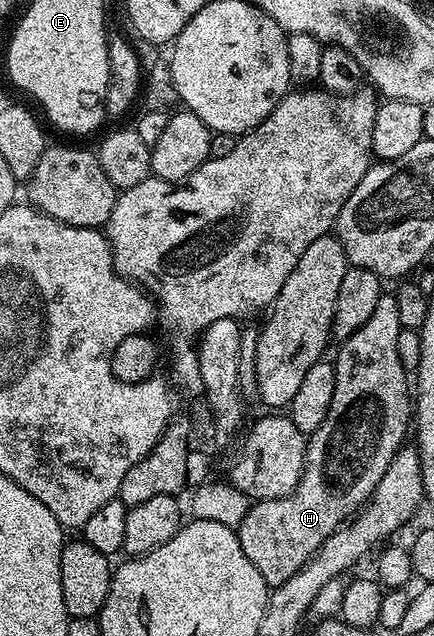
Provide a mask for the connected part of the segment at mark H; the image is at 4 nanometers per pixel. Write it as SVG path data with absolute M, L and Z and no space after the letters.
M384 294L377 302L377 310L373 310L373 314L365 321L365 326L361 326L361 330L357 330L347 340L342 341L338 345L339 353L333 356L335 365L333 402L329 402L329 414L325 414L325 422L321 422L321 426L317 426L317 430L310 433L309 439L306 441L307 452L303 456L303 473L297 486L289 495L282 496L279 500L260 500L252 503L247 509L245 518L239 524L237 535L241 542L241 550L245 550L245 558L249 558L249 562L253 562L253 566L257 566L261 578L267 585L274 586L285 582L290 576L297 574L297 570L301 570L301 566L305 566L305 562L309 562L309 558L325 542L325 538L329 538L329 534L333 534L340 526L347 523L367 503L377 486L377 482L381 482L381 474L385 474L385 470L389 470L389 462L393 462L397 450L404 447L406 440L403 439L407 436L407 423L412 423L413 420L413 392L412 389L411 392L407 389L409 373L401 366L401 358L397 358L397 334L399 330L397 302L394 295Z

